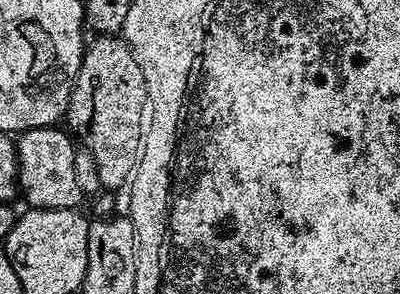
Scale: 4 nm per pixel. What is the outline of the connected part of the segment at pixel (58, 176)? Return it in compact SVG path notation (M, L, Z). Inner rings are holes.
M60 127L27 129L19 134L16 141L16 158L20 168L18 185L22 190L22 197L29 201L27 204L33 209L76 209L79 206L80 177L76 174L77 146L73 138L63 128L61 129Z

